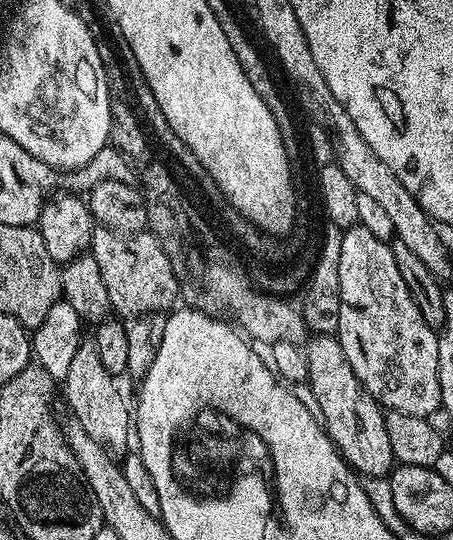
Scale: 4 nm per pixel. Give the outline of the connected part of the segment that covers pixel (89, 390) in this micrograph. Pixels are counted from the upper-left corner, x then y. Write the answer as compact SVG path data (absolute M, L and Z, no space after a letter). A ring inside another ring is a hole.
M81 341L78 353L70 360L70 369L62 380L64 399L72 410L71 418L86 429L90 435L113 457L120 457L129 450L130 443L130 403L124 400L122 392L116 388L117 380L110 373L106 373L106 365L102 365L98 357L95 342Z

